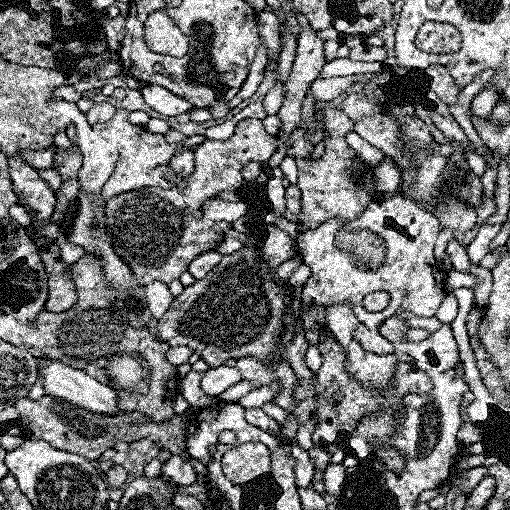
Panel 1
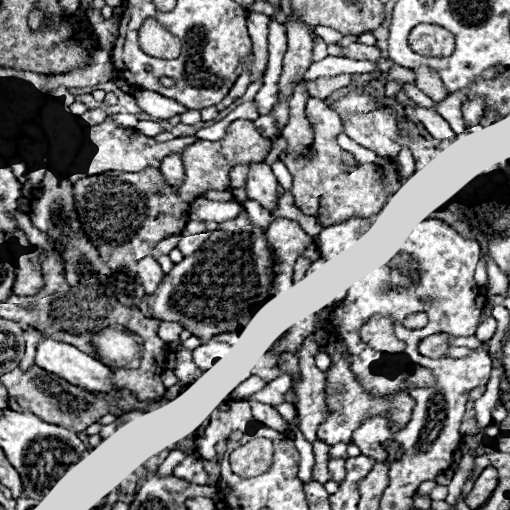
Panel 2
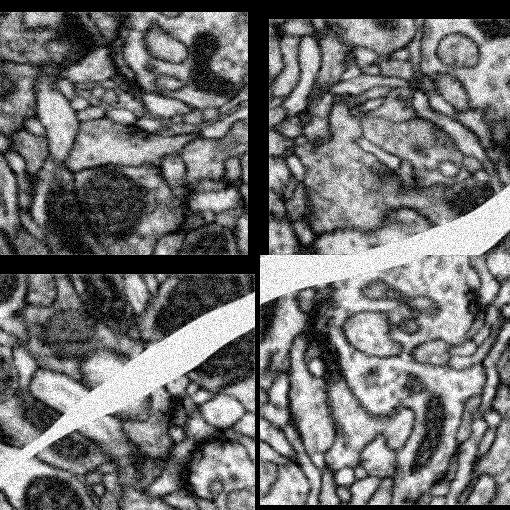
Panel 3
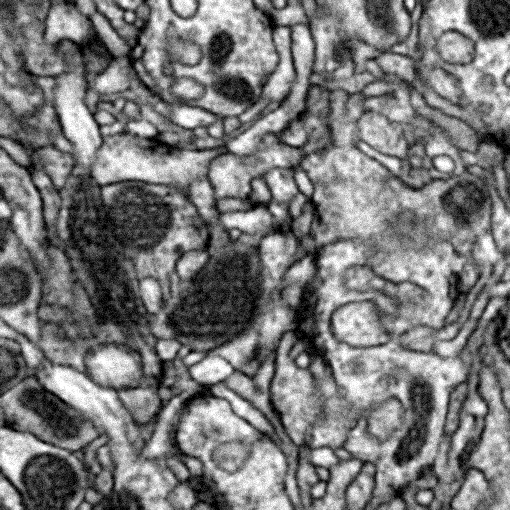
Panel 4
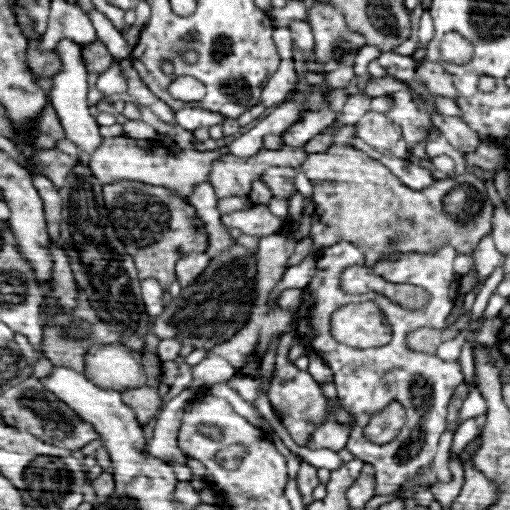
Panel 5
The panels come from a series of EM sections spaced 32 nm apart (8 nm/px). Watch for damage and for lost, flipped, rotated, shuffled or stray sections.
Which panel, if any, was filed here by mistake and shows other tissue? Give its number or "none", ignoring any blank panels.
none

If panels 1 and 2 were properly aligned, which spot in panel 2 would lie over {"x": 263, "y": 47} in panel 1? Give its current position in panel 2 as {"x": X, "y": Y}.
{"x": 252, "y": 46}

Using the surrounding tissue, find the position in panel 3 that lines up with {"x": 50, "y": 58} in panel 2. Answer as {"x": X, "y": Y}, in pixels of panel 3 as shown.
{"x": 48, "y": 51}

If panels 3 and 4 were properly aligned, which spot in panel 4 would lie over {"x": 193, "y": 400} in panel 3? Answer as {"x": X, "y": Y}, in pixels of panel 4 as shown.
{"x": 182, "y": 362}

